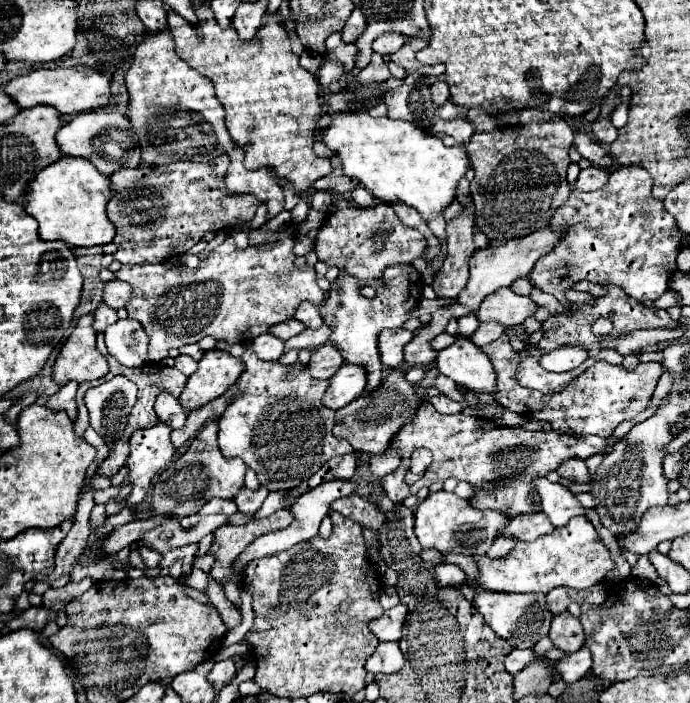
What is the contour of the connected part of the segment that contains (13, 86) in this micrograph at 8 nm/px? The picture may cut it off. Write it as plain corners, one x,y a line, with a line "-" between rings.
87,66
55,68
55,70
35,70
25,76
13,78
3,92
19,104
19,108
33,108
37,104
47,104
59,110
59,114
81,114
109,102
109,78

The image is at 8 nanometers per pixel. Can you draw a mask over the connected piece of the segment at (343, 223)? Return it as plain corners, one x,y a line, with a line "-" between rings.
333,196
333,204
335,210
325,216
315,238
315,252
319,260
327,266
335,266
347,272
349,276
365,280
381,278
387,266
411,264
415,258
423,256
427,248
427,244
423,242
423,234
403,226
389,204
381,202
371,208
359,208
343,196

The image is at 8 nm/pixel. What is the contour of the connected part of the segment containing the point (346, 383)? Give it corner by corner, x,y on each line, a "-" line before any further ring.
343,364
331,378
329,388
323,394
323,404
331,410
339,410
359,398
365,390
367,374
361,366
355,364

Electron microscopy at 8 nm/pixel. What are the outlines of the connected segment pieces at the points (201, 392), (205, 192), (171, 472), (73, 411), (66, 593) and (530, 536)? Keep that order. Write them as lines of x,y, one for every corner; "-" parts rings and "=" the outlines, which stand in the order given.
209,350
199,360
197,372
187,380
179,398
185,412
197,410
219,398
233,386
243,372
243,362
225,350
=
223,156
211,162
173,162
167,166
141,166
141,168
123,168
115,172
111,180
113,198
107,204
107,216
115,224
115,238
117,252
113,258
121,264
145,264
145,262
165,262
175,248
191,248
197,244
207,232
229,230
239,222
247,222
255,216
259,200
249,194
229,194
225,190
225,172
229,160
225,162
=
209,422
191,442
189,450
173,460
171,466
167,466
159,476
155,476
149,508
153,510
153,514
171,516
175,520
197,514
199,508
211,498
235,498
237,492
245,486
245,470
247,466
243,464
243,460
227,460
221,454
217,446
217,422
=
67,382
65,386
59,388
57,394
49,396
49,400
45,402
45,406
51,410
51,412
67,412
67,416
71,420
77,418
77,406
75,406
75,392
77,392
77,382
=
85,578
85,580
81,580
79,584
67,584
67,586
61,588
61,590
53,590
53,588
51,588
51,590
47,590
47,592
43,594
43,606
45,606
45,608
51,608
51,610
63,610
65,604
67,604
71,598
79,596
81,592
85,592
91,584
93,584
91,578
=
531,514
531,516
515,516
507,522
503,532
499,536
515,536
517,540
531,542
543,534
553,532
553,524
543,514

